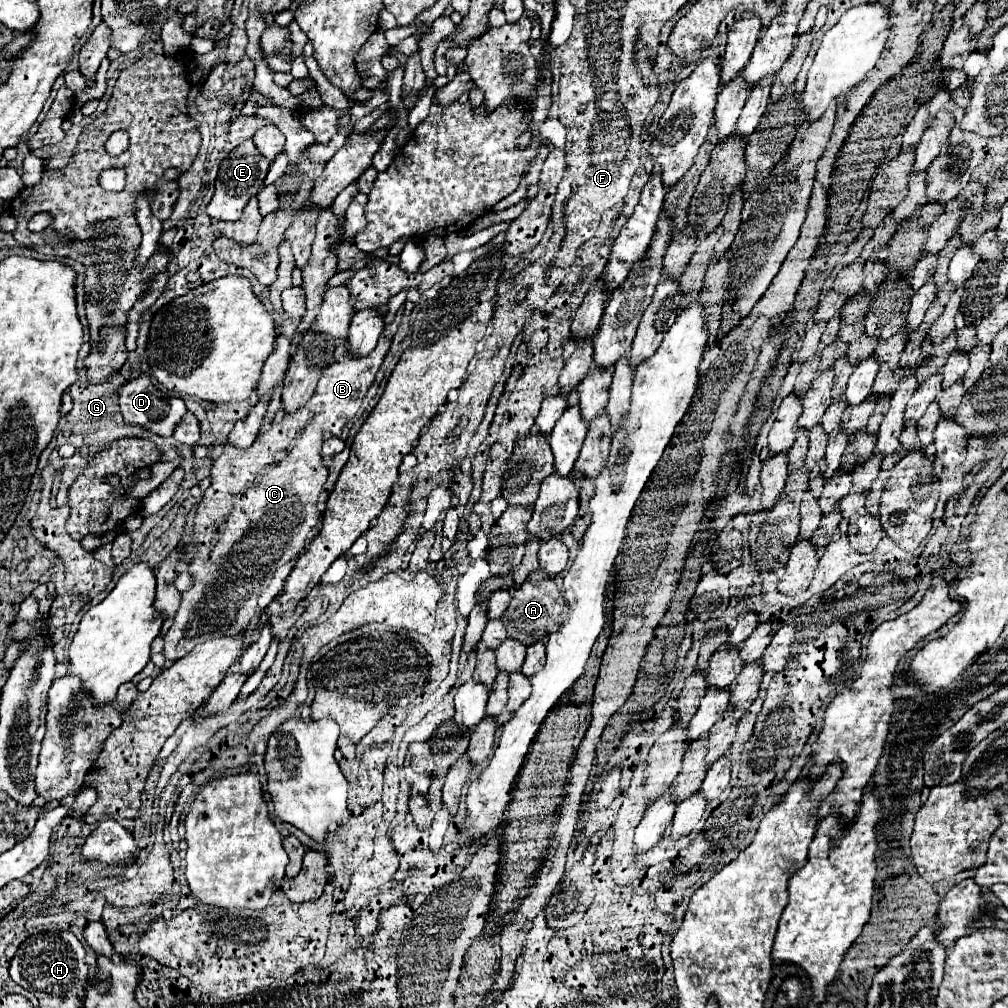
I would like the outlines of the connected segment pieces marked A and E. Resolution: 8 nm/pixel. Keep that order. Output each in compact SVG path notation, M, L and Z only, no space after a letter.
M535 570L531 572L531 576L527 576L527 580L515 590L513 600L507 608L507 612L503 614L503 622L507 626L507 634L509 638L521 640L527 646L533 642L547 642L547 636L551 634L553 626L557 624L557 618L561 616L565 608L565 600L561 596L561 592L557 590L557 584L551 576L547 576L543 570Z
M253 138L239 144L235 150L227 154L227 158L219 166L219 176L215 182L215 196L207 206L207 214L215 220L239 220L247 200L261 190L267 170L269 170L269 162L265 162L265 158L259 156L259 150L255 148Z

